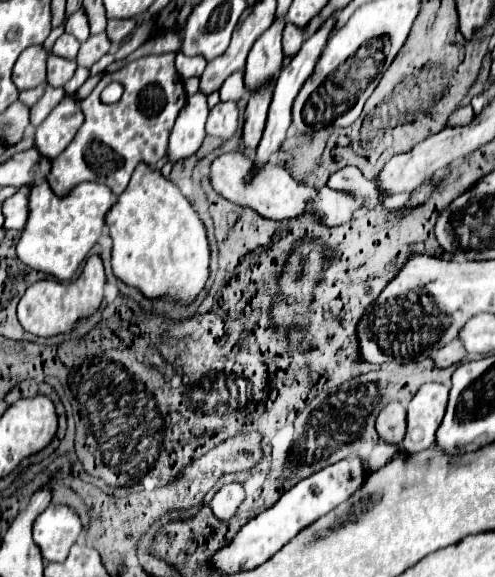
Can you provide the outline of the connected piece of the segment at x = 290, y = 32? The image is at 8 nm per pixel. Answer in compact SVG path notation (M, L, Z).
M291 22L285 24L283 28L283 50L285 50L285 56L293 56L299 52L303 44L303 32L299 26L293 26Z

